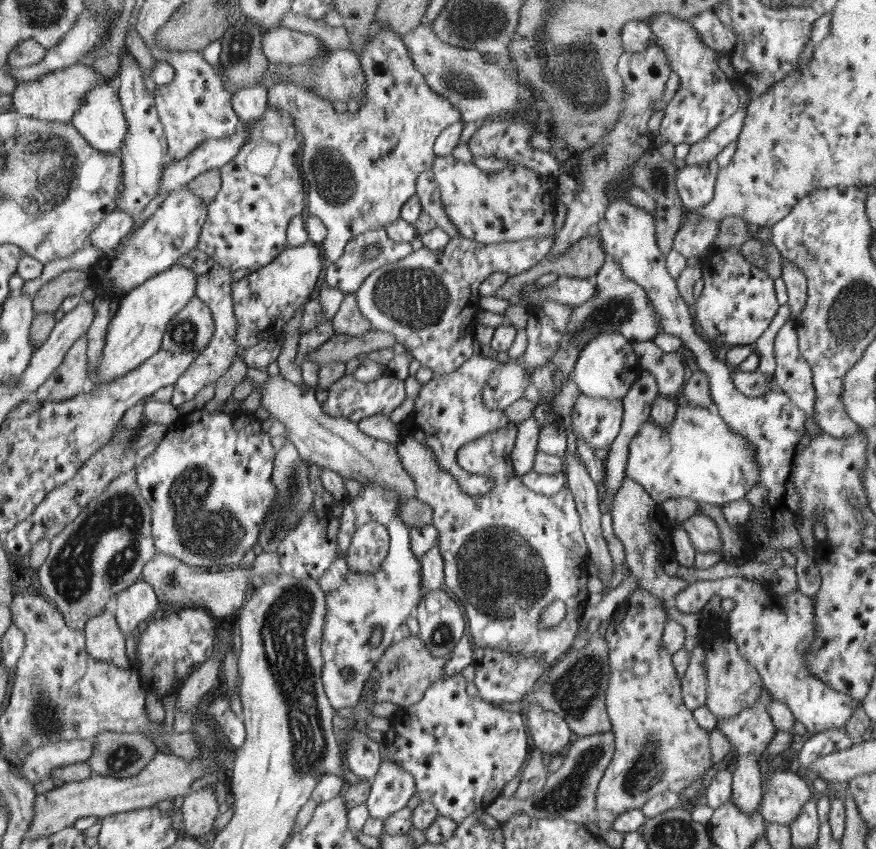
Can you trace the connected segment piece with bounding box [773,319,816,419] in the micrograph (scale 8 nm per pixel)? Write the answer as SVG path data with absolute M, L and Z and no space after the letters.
M786 319L779 326L778 333L774 337L773 355L775 356L774 380L791 402L803 410L807 418L815 418L814 406L816 403L816 390L813 386L813 373L808 362L800 355L795 323L792 319Z

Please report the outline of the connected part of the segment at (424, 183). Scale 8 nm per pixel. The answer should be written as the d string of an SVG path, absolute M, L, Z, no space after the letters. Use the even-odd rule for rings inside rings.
M430 168L420 173L419 180L416 181L416 192L424 212L448 233L449 238L460 237L460 232L456 230L456 226L452 226L452 220L448 218L443 196L435 179L435 171Z

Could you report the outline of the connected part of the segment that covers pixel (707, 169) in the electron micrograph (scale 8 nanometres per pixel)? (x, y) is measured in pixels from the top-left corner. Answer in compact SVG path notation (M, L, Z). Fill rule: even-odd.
M716 160L679 169L679 195L687 211L699 209L712 200L719 169Z

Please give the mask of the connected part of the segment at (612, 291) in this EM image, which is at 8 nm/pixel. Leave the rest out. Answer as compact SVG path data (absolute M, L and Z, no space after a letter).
M606 260L602 264L597 275L594 277L596 284L596 296L590 297L586 303L582 305L574 305L570 319L568 319L568 327L564 329L562 339L558 340L558 347L556 351L549 356L547 361L554 367L554 374L552 382L554 383L554 390L548 394L546 399L541 398L541 393L532 383L525 389L523 398L525 400L534 402L536 405L543 403L552 403L560 394L562 384L564 384L570 374L575 370L576 362L578 361L580 352L584 346L596 338L600 332L620 332L622 336L626 336L628 340L635 341L652 341L654 336L662 332L662 326L656 320L654 310L648 304L646 292L642 286L638 286L636 282L632 282L630 278L626 278L618 262L614 260Z

